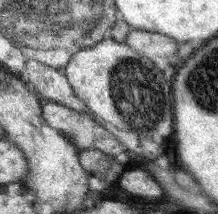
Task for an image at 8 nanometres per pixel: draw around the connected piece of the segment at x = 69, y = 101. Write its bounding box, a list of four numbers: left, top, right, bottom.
[21,59,96,118]

